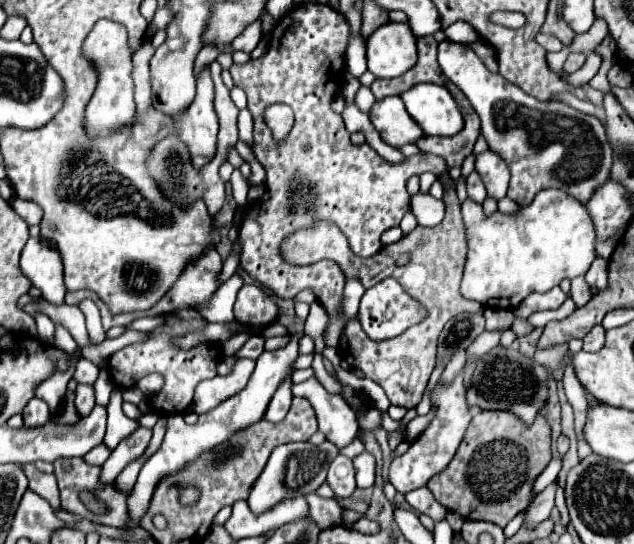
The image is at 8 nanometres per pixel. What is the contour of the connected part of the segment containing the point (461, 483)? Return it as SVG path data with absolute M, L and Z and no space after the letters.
M476 410L454 460L426 486L446 510L458 512L466 520L484 520L506 528L506 524L530 504L534 480L550 460L550 426L546 418L538 416L536 422L526 428L510 412Z

